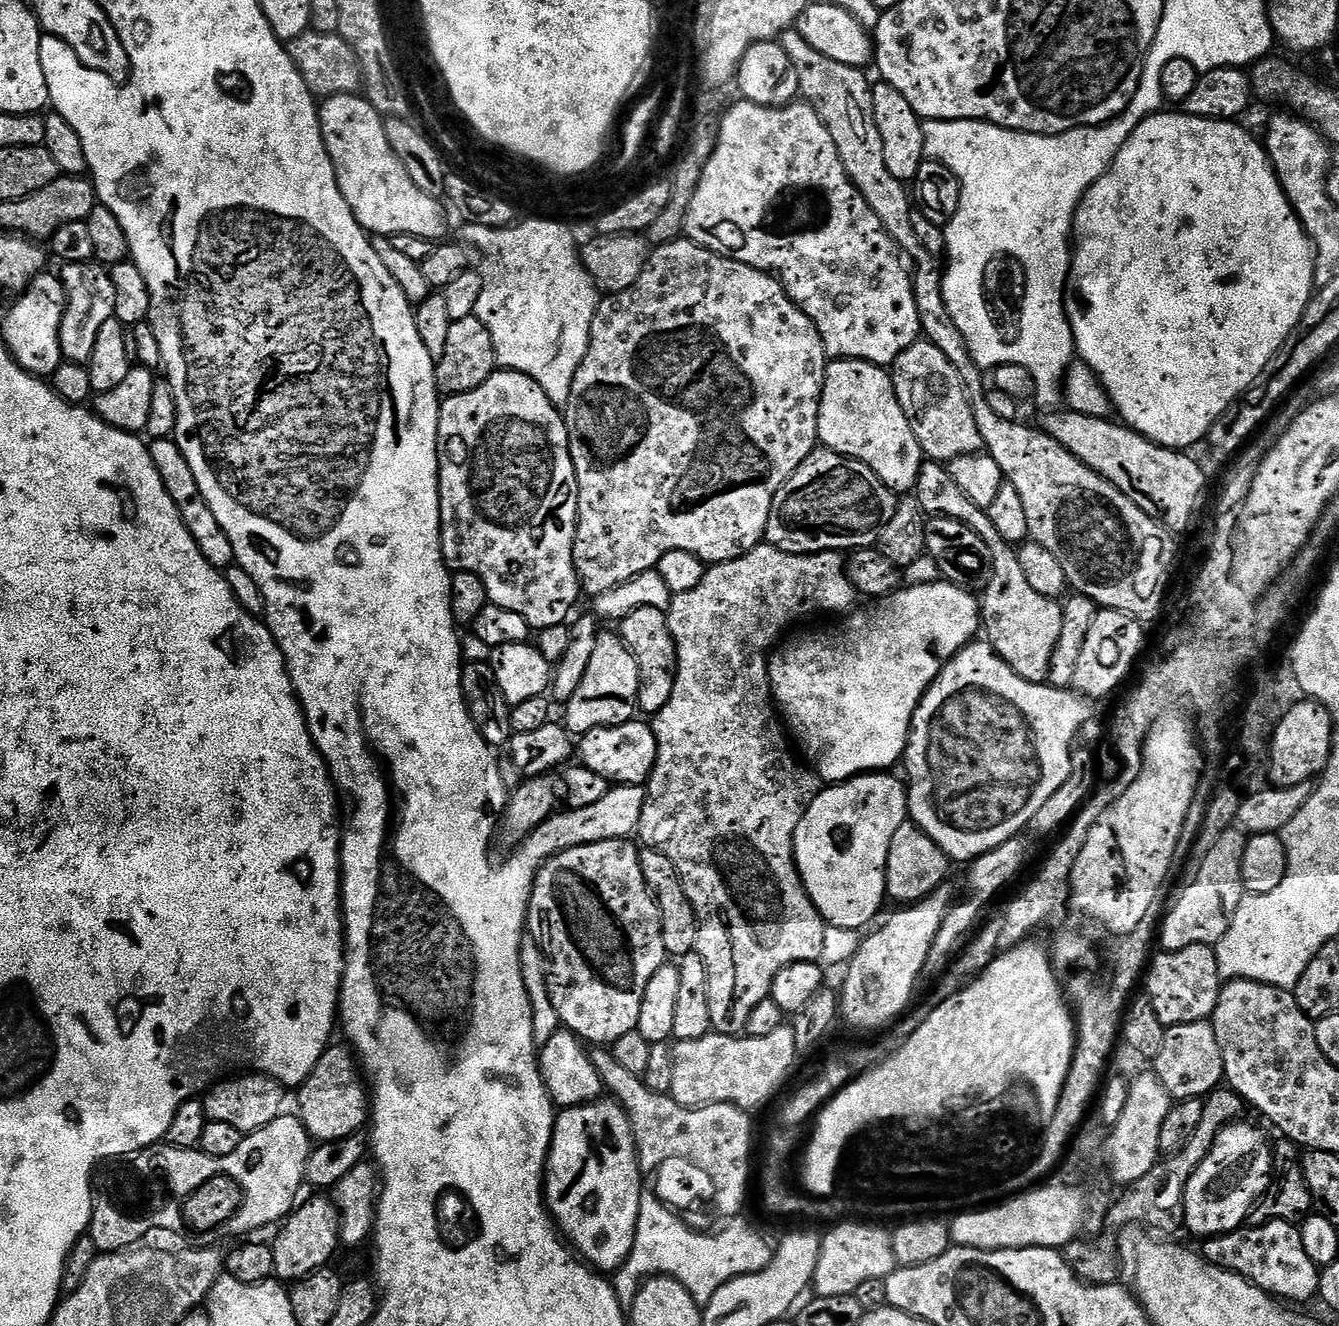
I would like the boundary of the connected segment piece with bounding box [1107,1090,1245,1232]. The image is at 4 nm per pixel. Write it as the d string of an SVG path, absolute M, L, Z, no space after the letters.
M1231 1090L1211 1093L1204 1100L1202 1123L1198 1125L1198 1130L1194 1130L1194 1138L1190 1138L1190 1142L1186 1142L1185 1148L1178 1150L1178 1154L1167 1157L1163 1162L1157 1162L1148 1173L1142 1174L1142 1178L1138 1178L1135 1184L1127 1185L1121 1191L1124 1193L1121 1194L1120 1201L1117 1199L1109 1211L1107 1227L1113 1230L1124 1228L1127 1224L1137 1224L1140 1228L1153 1228L1156 1232L1181 1231L1184 1228L1184 1195L1194 1170L1202 1166L1206 1154L1210 1154L1222 1129L1241 1119L1240 1108L1244 1107L1243 1098Z

